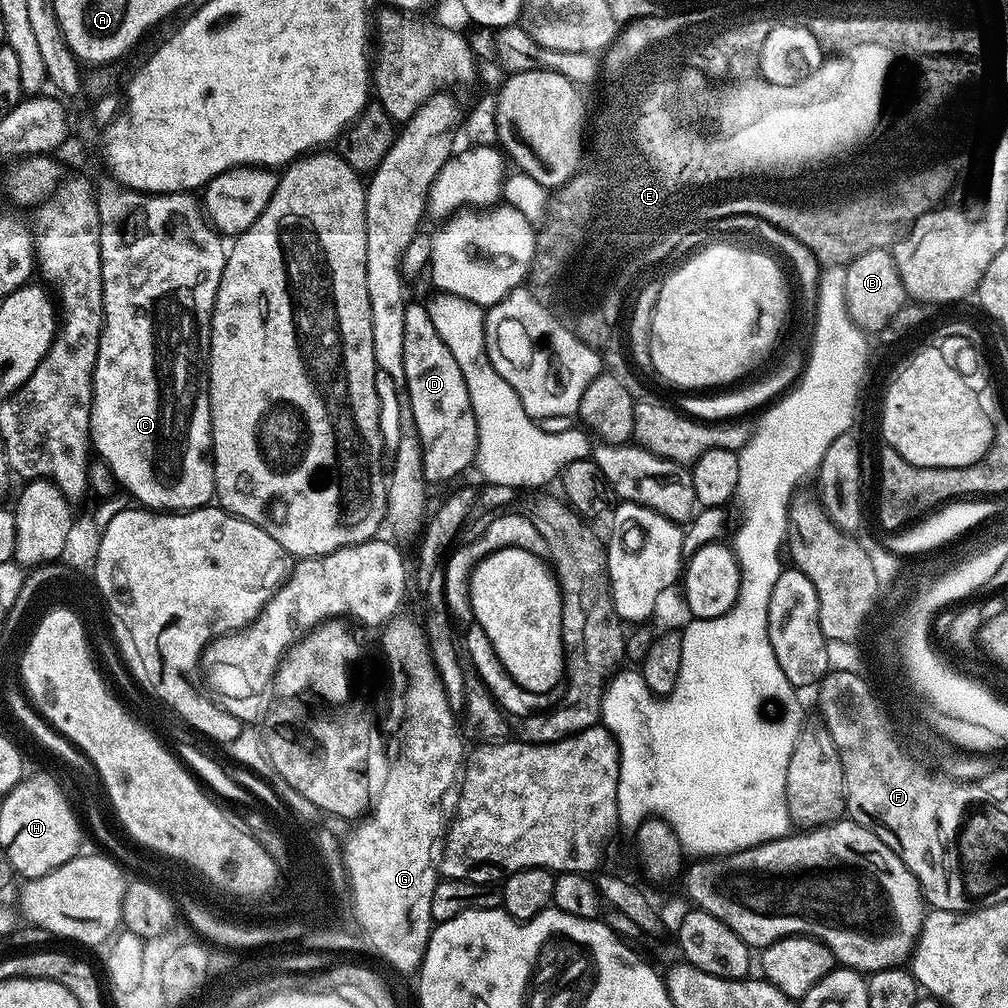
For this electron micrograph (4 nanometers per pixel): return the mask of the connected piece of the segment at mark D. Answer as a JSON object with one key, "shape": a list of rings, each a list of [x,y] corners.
{"shape":[[[409,303],[406,310],[406,322],[402,325],[402,366],[406,374],[406,386],[410,394],[410,406],[414,410],[414,426],[418,430],[418,438],[424,463],[424,478],[429,485],[440,484],[443,480],[452,480],[460,476],[476,463],[476,447],[478,446],[478,426],[474,410],[470,404],[470,394],[454,355],[439,337],[431,321],[427,307],[423,303]]]}

